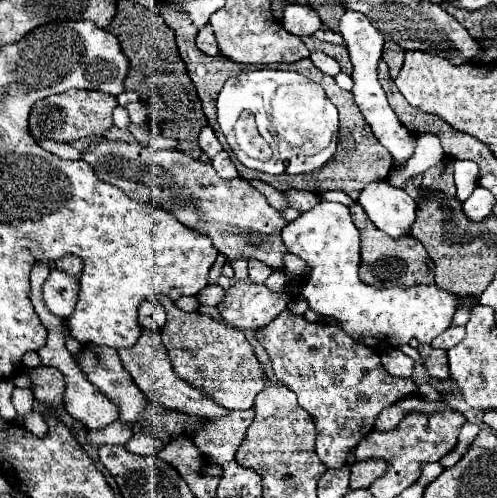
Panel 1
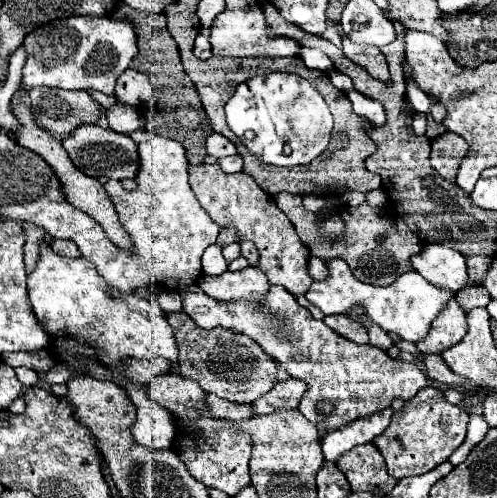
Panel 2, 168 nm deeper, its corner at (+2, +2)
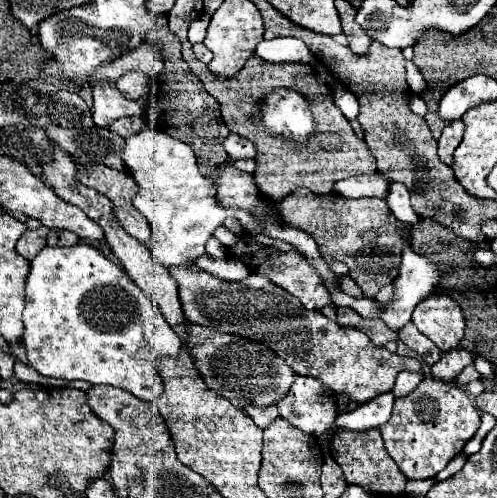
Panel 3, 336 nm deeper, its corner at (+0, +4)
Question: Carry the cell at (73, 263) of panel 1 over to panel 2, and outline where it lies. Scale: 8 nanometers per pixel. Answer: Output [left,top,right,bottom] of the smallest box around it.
[50,240,80,258]

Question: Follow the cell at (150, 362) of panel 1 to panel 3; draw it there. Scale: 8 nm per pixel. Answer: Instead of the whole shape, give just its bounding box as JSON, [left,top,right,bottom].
[244,406,278,428]

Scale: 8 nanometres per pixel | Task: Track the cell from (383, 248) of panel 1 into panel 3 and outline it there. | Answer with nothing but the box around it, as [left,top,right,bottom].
[282,188,404,298]

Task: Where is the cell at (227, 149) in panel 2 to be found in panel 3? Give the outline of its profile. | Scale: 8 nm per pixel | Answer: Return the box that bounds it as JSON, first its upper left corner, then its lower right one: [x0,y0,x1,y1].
[224,134,258,160]

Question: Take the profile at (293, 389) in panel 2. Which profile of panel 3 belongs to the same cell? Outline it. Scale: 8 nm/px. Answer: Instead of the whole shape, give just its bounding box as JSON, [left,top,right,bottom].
[278,376,336,436]

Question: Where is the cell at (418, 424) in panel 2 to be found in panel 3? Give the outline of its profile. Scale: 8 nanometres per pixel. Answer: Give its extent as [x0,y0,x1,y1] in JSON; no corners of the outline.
[380,374,480,480]

